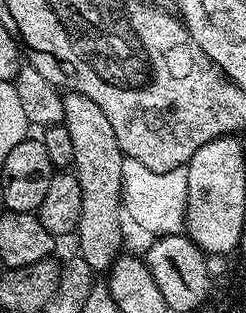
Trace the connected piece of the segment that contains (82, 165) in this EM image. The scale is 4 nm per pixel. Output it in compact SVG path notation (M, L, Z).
M68 92L64 94L64 120L66 132L74 144L74 173L82 188L82 216L74 235L80 241L78 256L94 272L107 272L112 269L122 253L124 230L120 227L122 218L123 176L125 156L120 151L118 136L106 120L106 112L90 100L90 96Z

